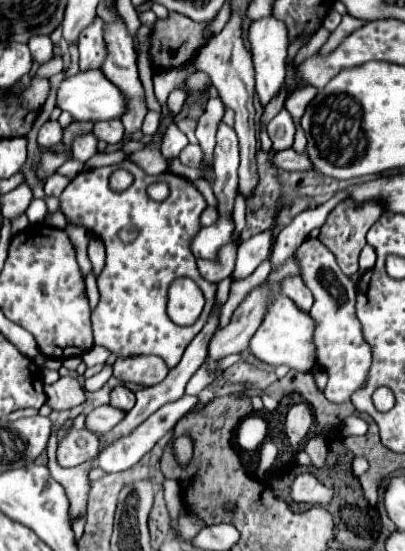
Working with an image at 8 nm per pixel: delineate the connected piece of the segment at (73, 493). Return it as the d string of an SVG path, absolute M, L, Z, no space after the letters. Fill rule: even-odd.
M53 427L51 429L50 438L46 447L48 455L49 473L51 477L63 485L65 493L67 493L67 499L69 499L69 521L73 523L75 519L83 517L85 515L85 509L87 509L87 497L89 497L89 471L95 467L95 459L91 461L85 461L83 465L79 467L73 467L73 469L65 469L65 467L59 467L55 463L54 452L57 450L57 433L59 427Z

